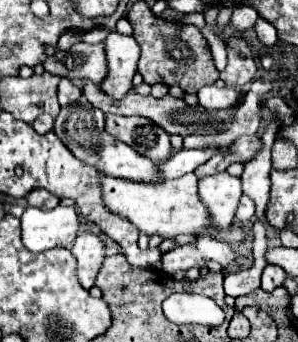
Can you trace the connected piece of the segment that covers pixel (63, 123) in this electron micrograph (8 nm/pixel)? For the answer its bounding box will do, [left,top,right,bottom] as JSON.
[53,97,163,181]

